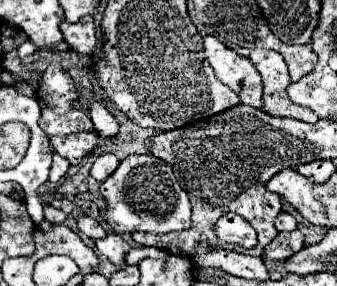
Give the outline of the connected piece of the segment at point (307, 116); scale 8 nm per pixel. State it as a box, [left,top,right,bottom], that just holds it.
[250,49,318,123]

